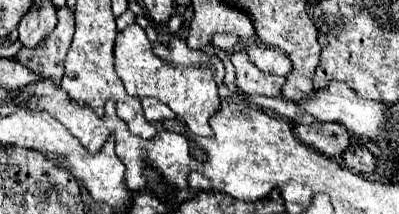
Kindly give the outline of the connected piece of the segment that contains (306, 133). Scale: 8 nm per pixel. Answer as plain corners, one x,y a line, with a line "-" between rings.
316,122
310,126
296,126
296,132
304,144
336,162
342,160
344,150
350,146
350,136
340,124

